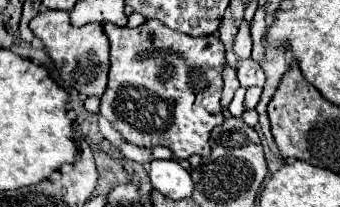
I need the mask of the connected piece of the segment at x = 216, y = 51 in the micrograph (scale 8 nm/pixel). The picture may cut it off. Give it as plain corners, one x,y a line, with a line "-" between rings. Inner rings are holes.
145,20
137,28
119,28
113,24
103,26
111,44
111,68
109,86
101,98
101,116
131,144
137,146
167,146
177,160
189,158
191,154
209,154
209,134
225,118
221,114
221,90
223,90
223,68
225,48
217,36
191,38
177,30
169,30
163,22

